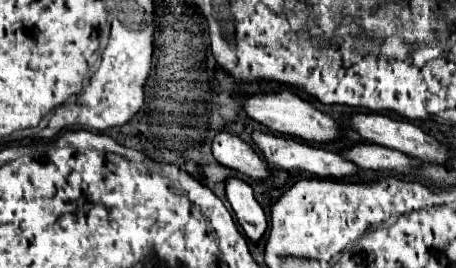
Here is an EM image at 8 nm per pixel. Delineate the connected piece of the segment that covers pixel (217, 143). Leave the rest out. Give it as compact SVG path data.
M218 132L212 140L212 154L220 164L234 168L254 180L264 180L270 176L268 164L258 158L250 144L246 144L234 134Z

